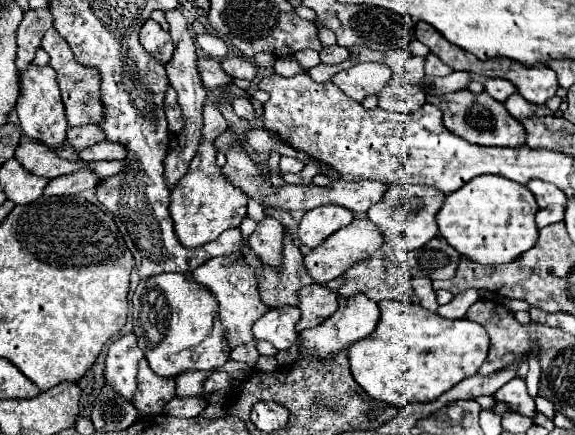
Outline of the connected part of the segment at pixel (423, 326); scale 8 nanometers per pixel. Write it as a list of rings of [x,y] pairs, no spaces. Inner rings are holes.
[[[382,300],[378,306],[380,306],[380,322],[376,330],[368,338],[352,344],[348,350],[354,380],[372,398],[396,408],[408,406],[410,402],[434,402],[446,390],[454,388],[460,380],[474,376],[482,366],[482,362],[486,360],[490,340],[480,324],[470,322],[468,318],[446,320],[434,312],[424,310],[420,304],[400,300]]]

